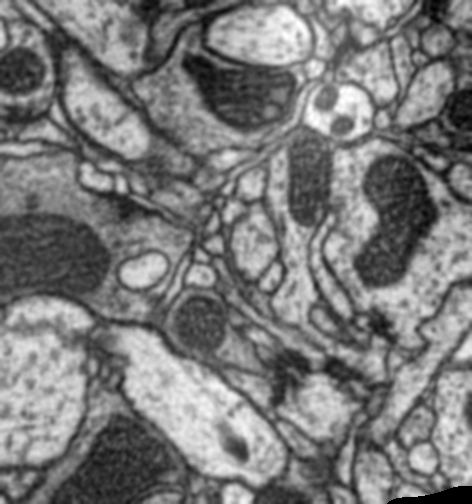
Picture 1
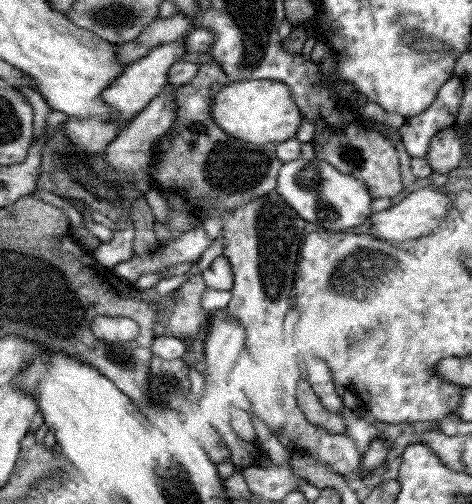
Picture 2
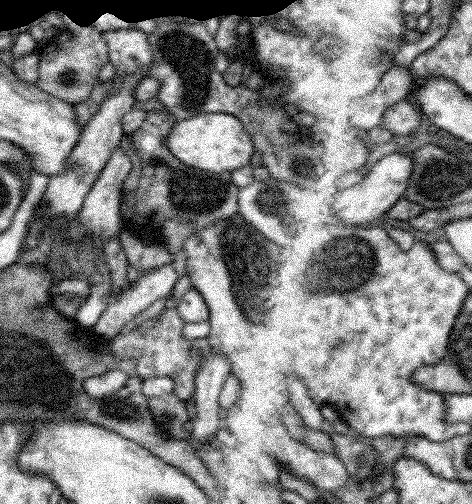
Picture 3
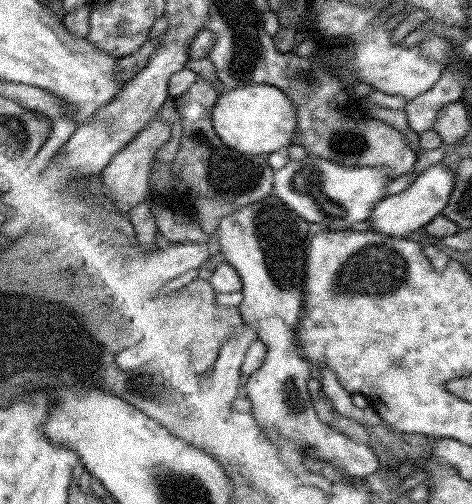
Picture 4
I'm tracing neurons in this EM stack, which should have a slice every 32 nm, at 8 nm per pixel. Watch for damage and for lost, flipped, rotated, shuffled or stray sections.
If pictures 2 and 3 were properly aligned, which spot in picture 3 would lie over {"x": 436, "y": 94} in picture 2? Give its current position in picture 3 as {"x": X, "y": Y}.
{"x": 380, "y": 80}

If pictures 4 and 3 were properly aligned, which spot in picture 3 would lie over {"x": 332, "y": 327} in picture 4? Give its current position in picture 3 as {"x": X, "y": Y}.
{"x": 299, "y": 335}

